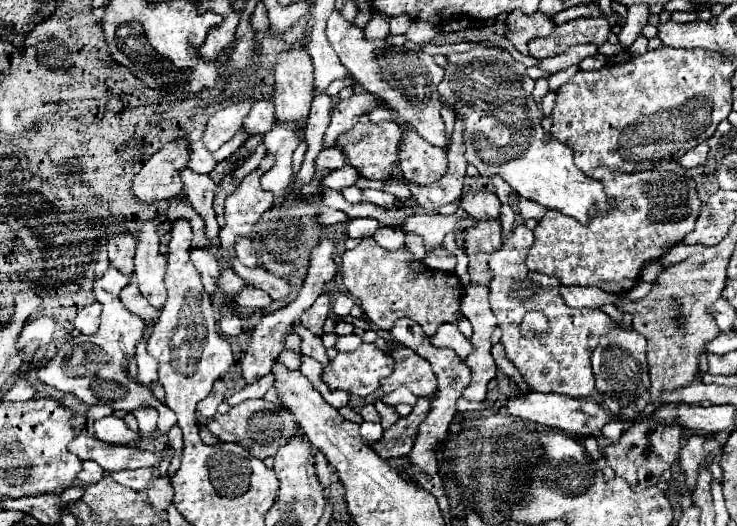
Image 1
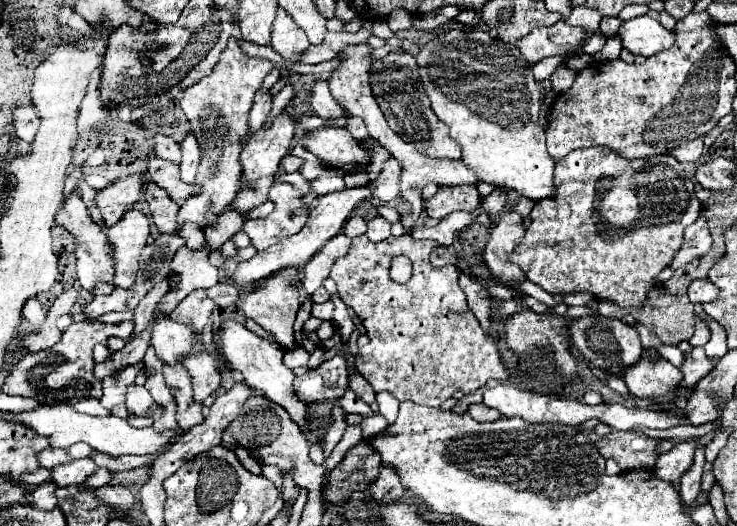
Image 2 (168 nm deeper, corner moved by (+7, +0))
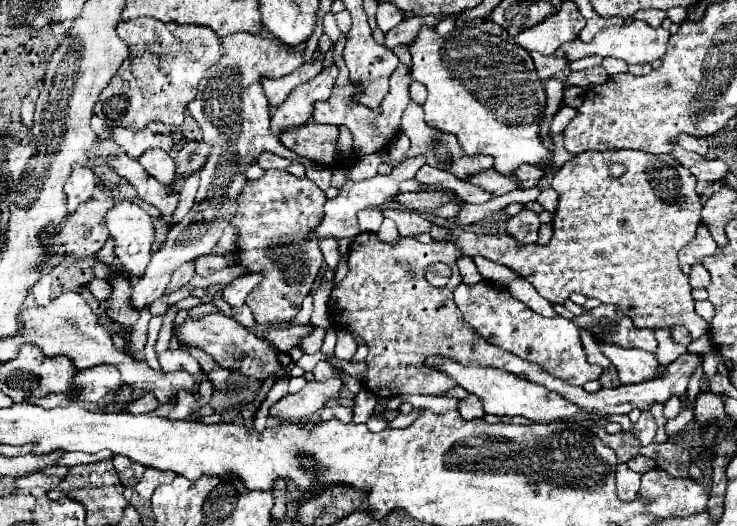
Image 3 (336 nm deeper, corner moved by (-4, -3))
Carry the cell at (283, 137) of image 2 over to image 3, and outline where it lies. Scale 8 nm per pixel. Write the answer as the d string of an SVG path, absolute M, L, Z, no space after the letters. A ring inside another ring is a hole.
M330 64L316 78L294 88L286 102L280 104L274 116L270 118L272 134L280 134L284 128L296 128L298 124L306 124L312 116L312 104L316 100L326 100L332 94L336 76L338 66Z

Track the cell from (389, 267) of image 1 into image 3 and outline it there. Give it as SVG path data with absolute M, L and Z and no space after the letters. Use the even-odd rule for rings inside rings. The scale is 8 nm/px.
M358 234L352 244L350 244L350 258L348 258L348 266L350 272L346 274L346 278L334 286L330 298L336 300L334 306L330 306L330 314L332 314L332 324L338 326L340 330L346 330L350 334L360 336L366 346L368 346L368 358L366 358L366 378L362 380L362 386L366 390L370 390L374 396L378 398L394 398L400 394L442 394L448 388L456 386L452 384L446 376L440 376L440 372L432 372L430 368L424 368L424 358L426 356L448 356L460 364L494 364L496 368L504 368L516 376L524 376L526 380L532 380L536 384L546 386L552 392L560 392L560 396L564 396L566 400L570 400L572 404L580 406L584 412L592 414L592 416L610 416L610 414L630 414L630 410L640 408L640 410L650 410L650 404L654 402L666 402L674 392L678 396L682 396L686 392L688 380L694 372L694 368L698 364L702 364L702 356L694 356L694 354L682 354L676 362L672 362L664 376L656 378L656 380L648 380L648 382L640 382L640 384L632 384L632 386L618 386L614 390L598 390L594 394L586 392L580 386L572 386L564 380L558 380L554 376L550 376L544 368L540 368L534 362L522 360L520 356L506 352L498 346L488 344L480 334L476 334L476 330L460 316L456 304L454 304L454 290L456 284L462 280L458 266L456 266L456 258L462 252L458 252L458 248L454 244L444 244L444 242L432 242L432 244L420 244L414 238L404 238L400 236L398 244L384 244L376 234ZM434 262L444 262L452 268L452 278L444 288L434 288L428 284L428 280L424 278L424 272L430 264Z

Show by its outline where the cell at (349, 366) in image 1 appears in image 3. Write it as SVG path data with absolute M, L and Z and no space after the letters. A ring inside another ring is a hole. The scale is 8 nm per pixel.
M330 378L326 382L308 382L300 392L288 394L278 400L268 412L280 420L300 420L312 416L320 408L324 408L326 400L340 396L342 382L338 378Z

